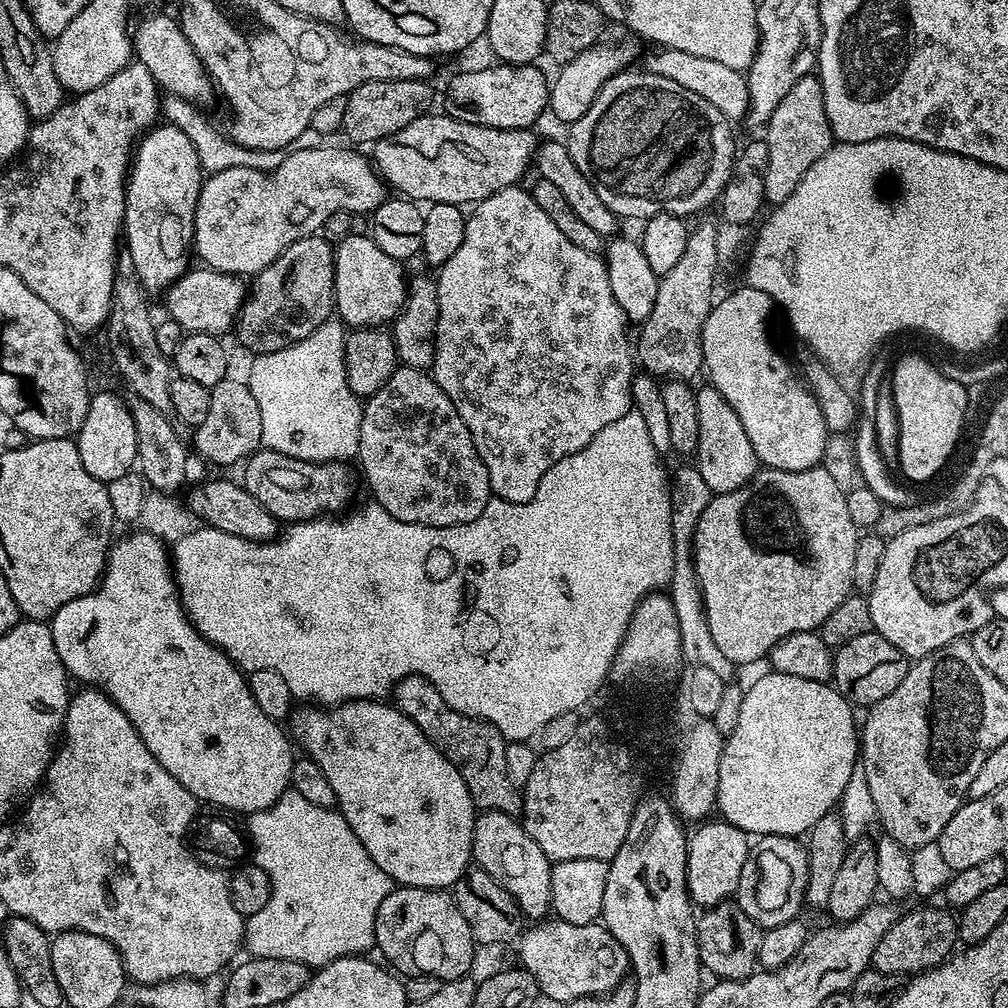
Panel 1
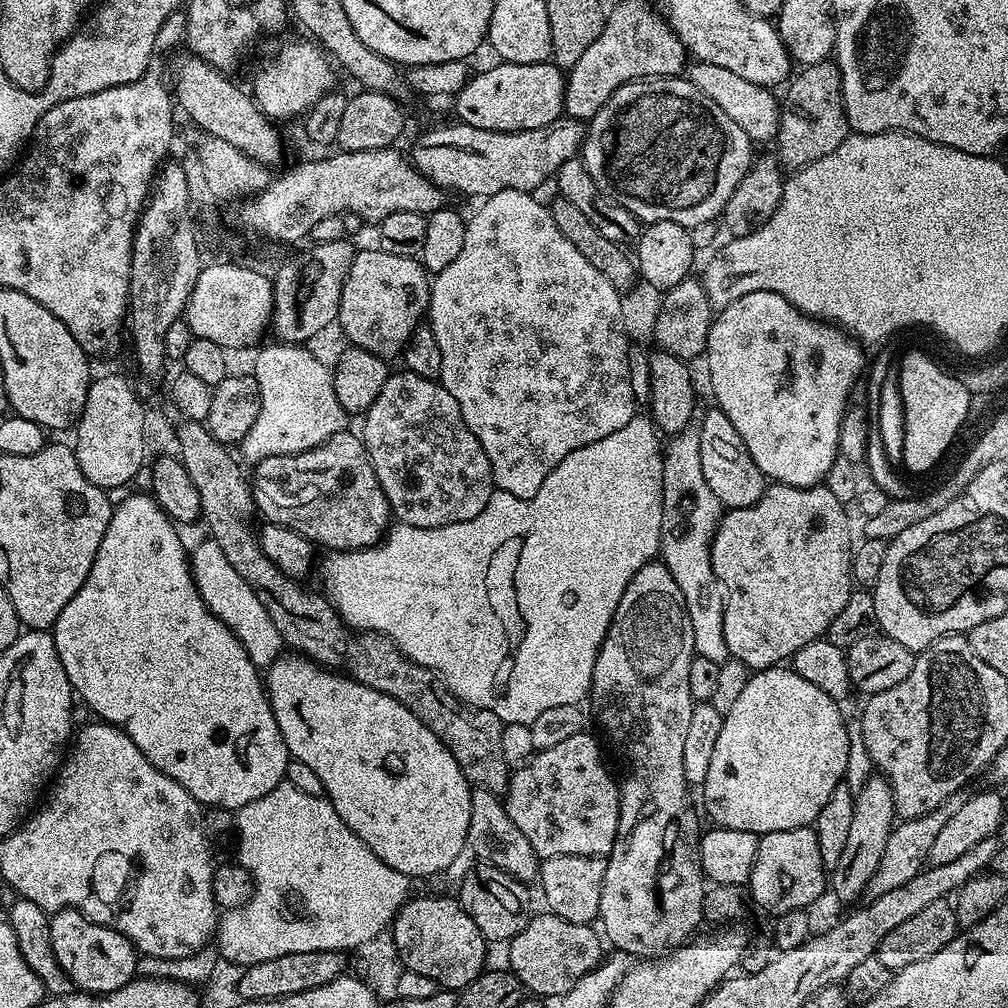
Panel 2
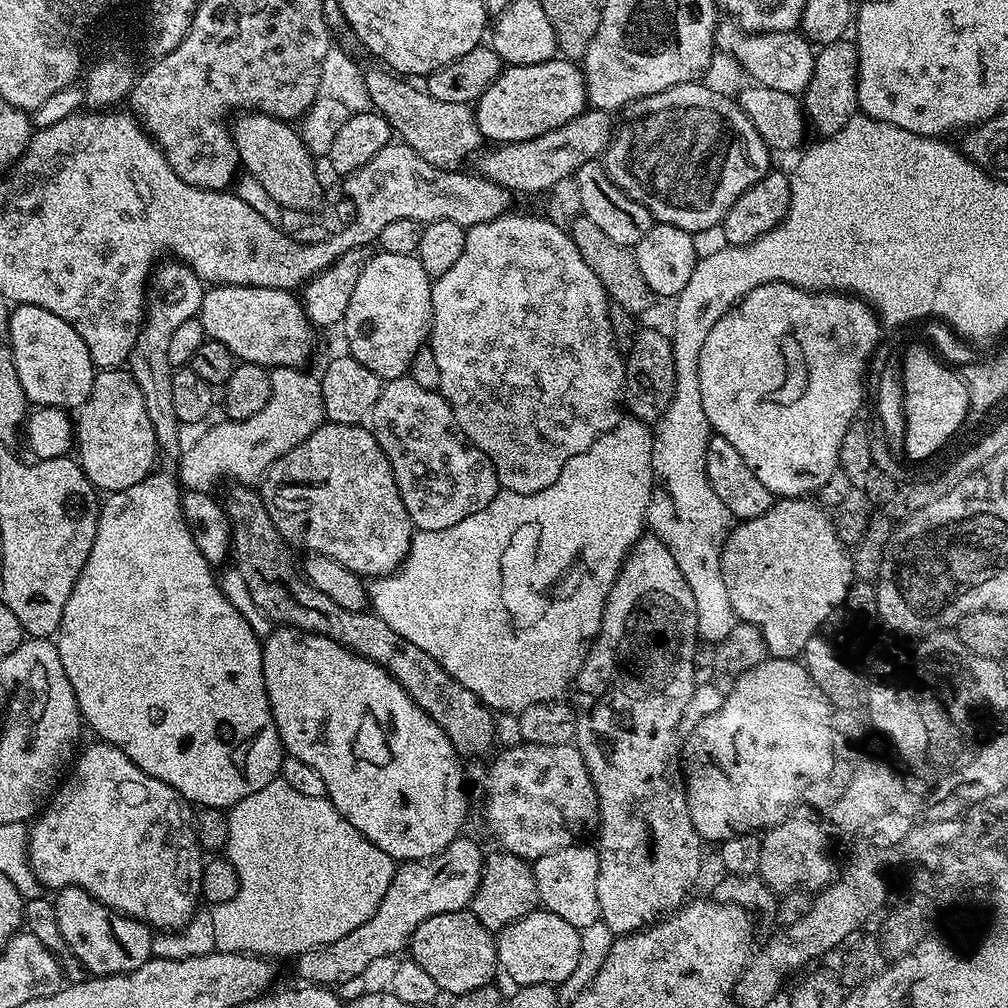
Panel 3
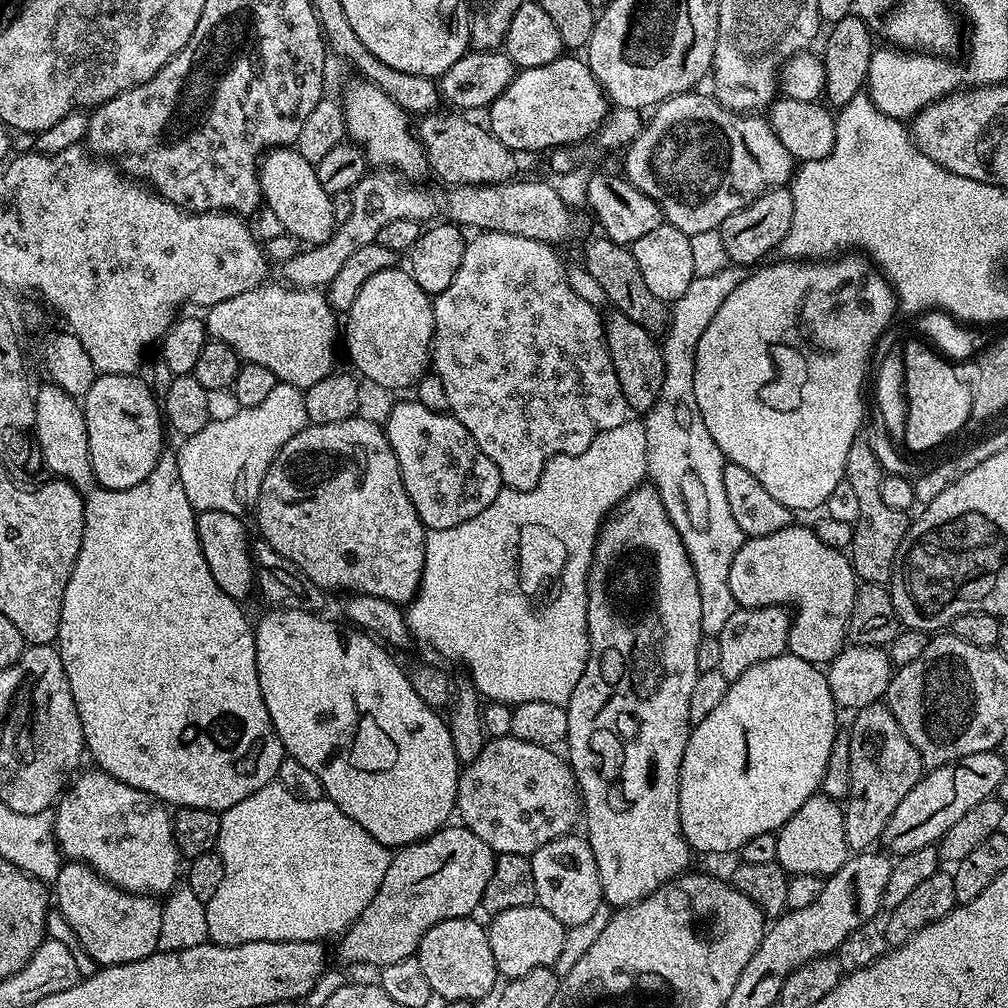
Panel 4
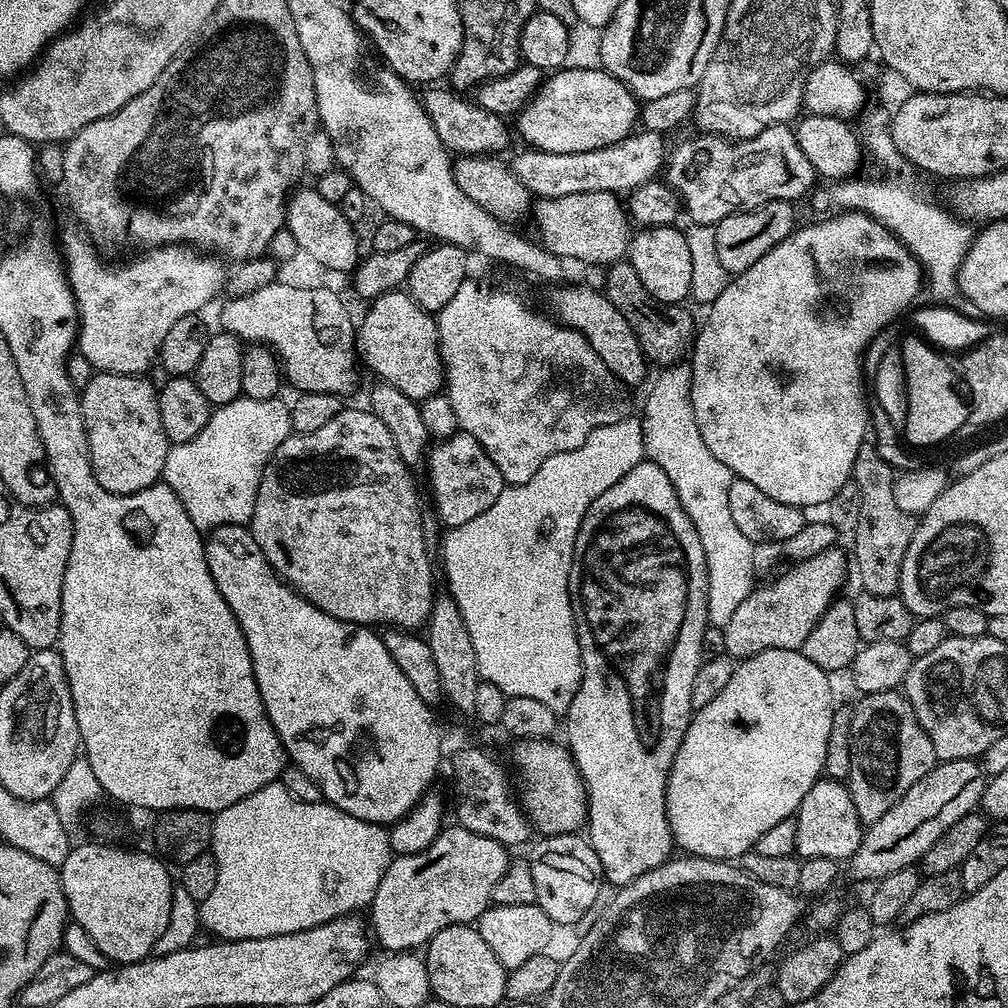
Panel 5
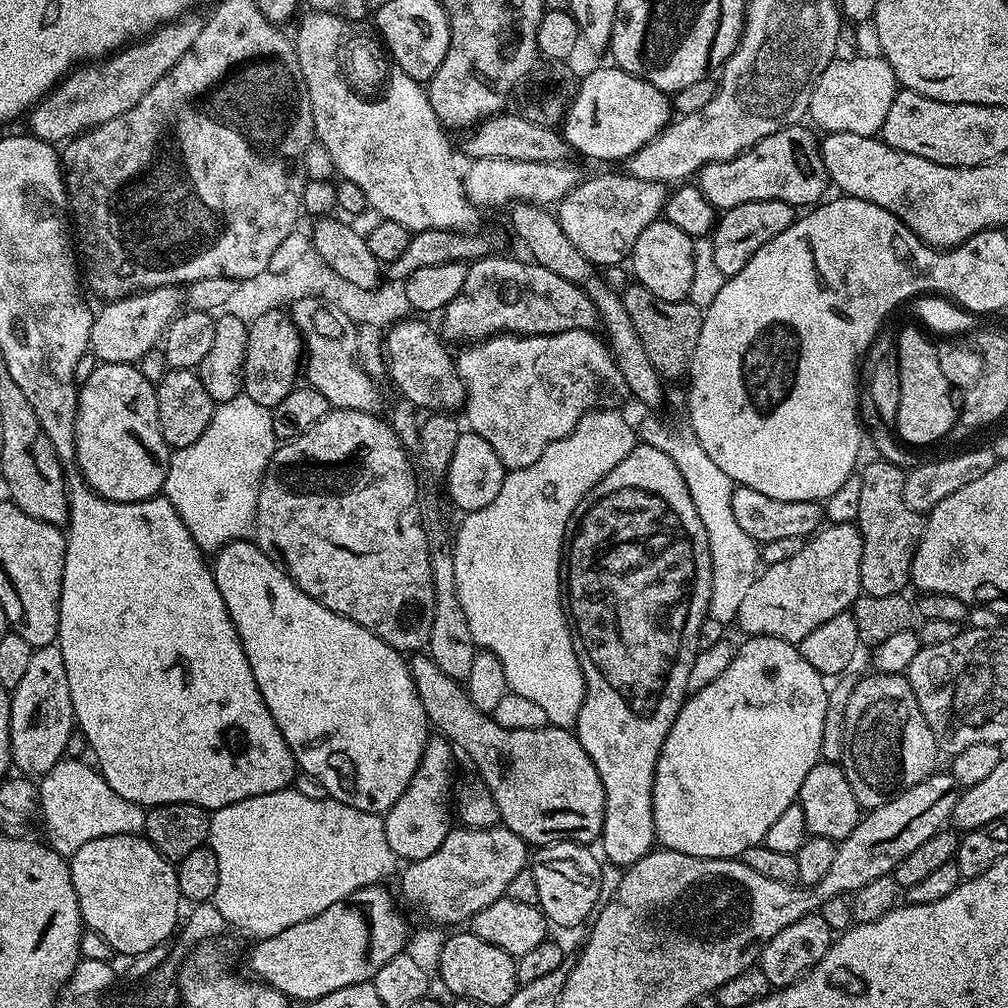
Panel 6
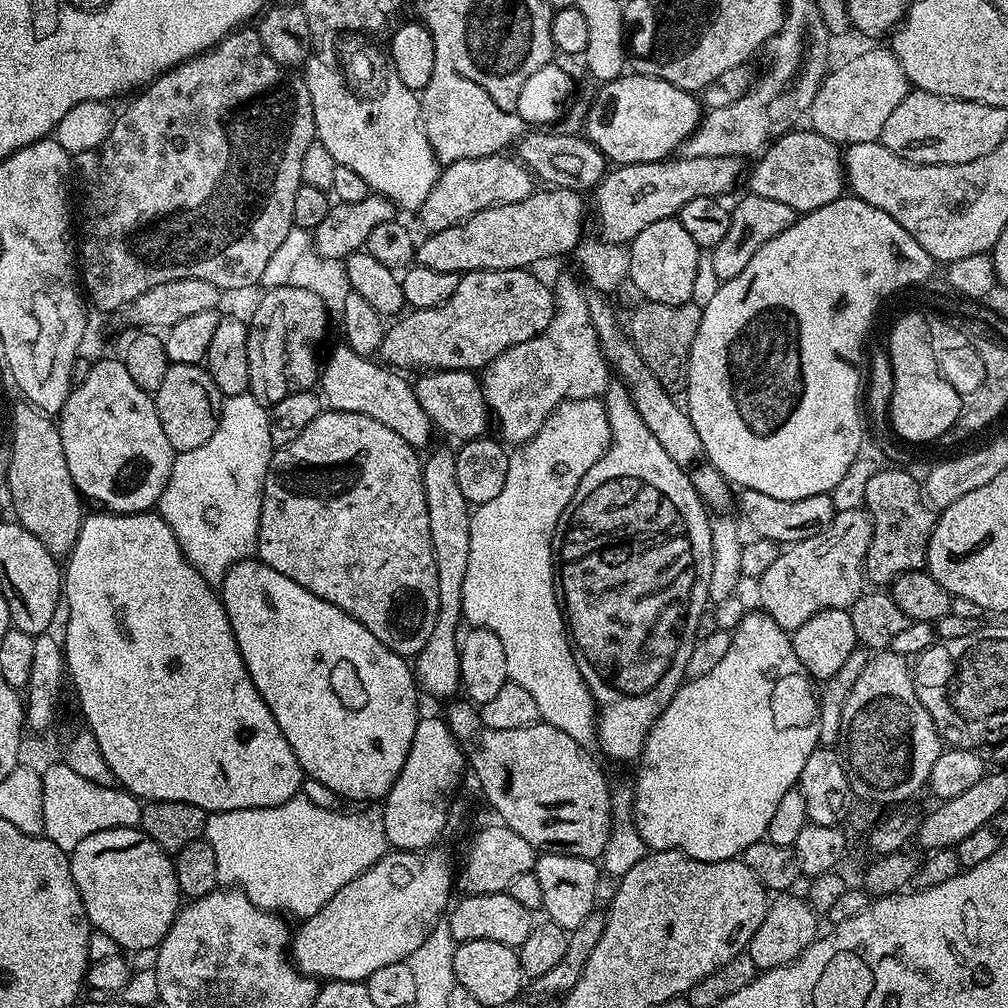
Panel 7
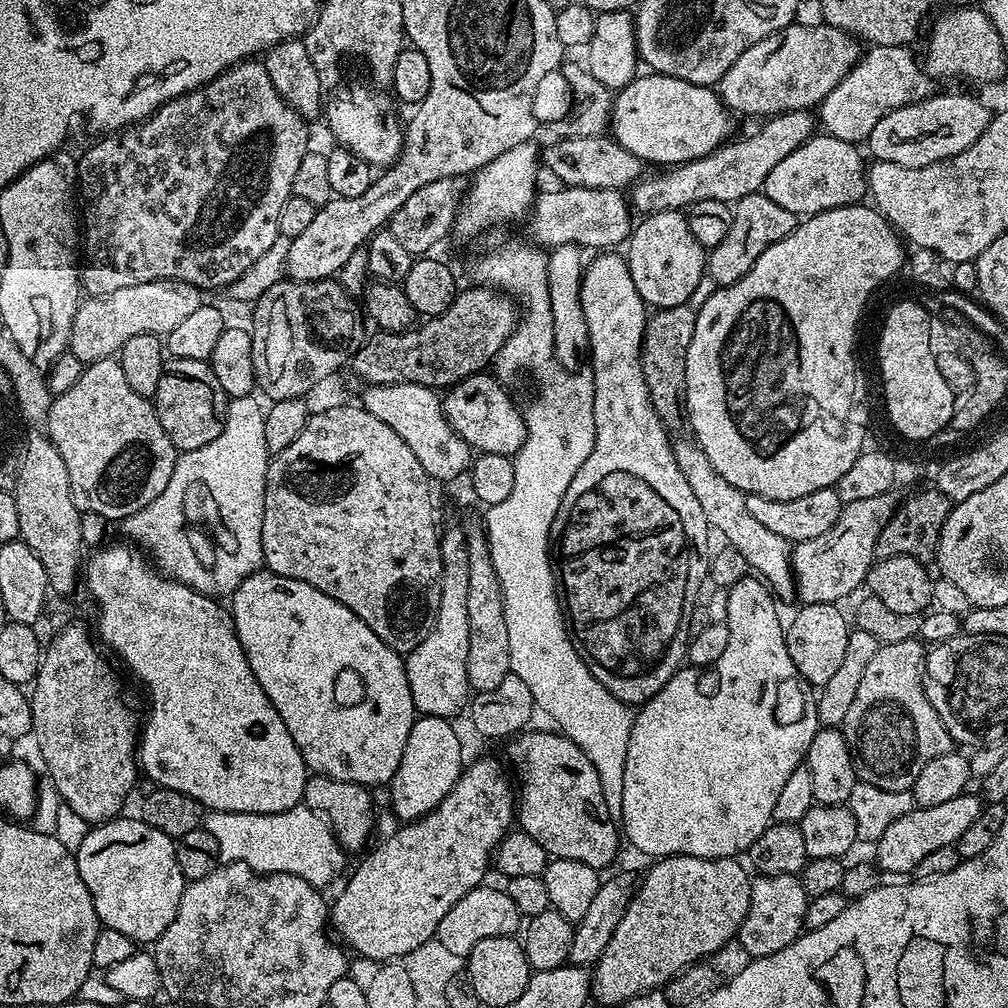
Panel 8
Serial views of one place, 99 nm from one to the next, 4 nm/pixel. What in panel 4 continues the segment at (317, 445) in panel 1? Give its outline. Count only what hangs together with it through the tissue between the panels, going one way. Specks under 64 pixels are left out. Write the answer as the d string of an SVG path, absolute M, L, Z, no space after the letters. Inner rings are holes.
M279 382L256 406L237 407L235 411L233 416L224 416L221 420L209 419L208 424L202 426L198 434L187 437L176 452L180 467L178 478L182 478L186 498L190 498L197 513L221 508L226 514L243 517L247 508L248 511L255 509L270 462L294 434L310 423L303 391Z

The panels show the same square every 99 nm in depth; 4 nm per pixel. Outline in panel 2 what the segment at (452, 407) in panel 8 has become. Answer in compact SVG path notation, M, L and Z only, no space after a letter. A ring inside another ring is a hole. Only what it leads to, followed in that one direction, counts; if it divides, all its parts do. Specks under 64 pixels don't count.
M371 246L357 251L354 262L350 266L350 274L346 274L346 282L342 286L340 299L340 315L338 328L344 331L349 345L370 350L370 354L385 358L399 357L404 345L408 343L410 334L421 327L428 310L428 294L430 291L430 276L419 259L402 254L386 254L378 246Z

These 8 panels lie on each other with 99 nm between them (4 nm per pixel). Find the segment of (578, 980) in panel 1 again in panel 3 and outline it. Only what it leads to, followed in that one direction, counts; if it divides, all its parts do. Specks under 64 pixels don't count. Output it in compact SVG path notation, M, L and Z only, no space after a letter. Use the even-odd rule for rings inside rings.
M537 910L518 918L506 926L495 937L496 963L499 971L513 980L513 985L550 984L558 986L578 966L580 957L580 929L570 926L558 914L547 910Z

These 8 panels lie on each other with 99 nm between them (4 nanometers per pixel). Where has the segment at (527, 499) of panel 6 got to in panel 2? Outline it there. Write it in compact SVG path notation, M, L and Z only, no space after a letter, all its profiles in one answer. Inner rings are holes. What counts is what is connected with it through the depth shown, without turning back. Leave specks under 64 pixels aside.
M638 414L622 430L614 430L614 434L606 434L606 438L598 438L598 442L590 442L590 446L582 446L558 466L542 482L542 490L534 494L532 500L514 498L514 494L493 491L490 502L474 518L466 522L454 522L450 526L437 528L419 528L409 524L393 523L384 533L384 539L369 548L356 548L352 552L329 551L324 560L324 569L320 576L324 579L323 595L332 601L345 624L360 632L379 632L389 636L396 648L406 658L426 666L444 681L445 688L456 699L471 708L490 710L498 714L501 724L526 724L534 722L538 714L550 710L553 706L580 704L589 695L594 674L594 662L598 658L598 650L608 633L610 622L618 610L618 602L622 602L622 594L626 594L626 586L630 586L630 578L642 570L642 566L653 563L660 555L660 539L662 538L662 466L664 453L658 429L647 415Z

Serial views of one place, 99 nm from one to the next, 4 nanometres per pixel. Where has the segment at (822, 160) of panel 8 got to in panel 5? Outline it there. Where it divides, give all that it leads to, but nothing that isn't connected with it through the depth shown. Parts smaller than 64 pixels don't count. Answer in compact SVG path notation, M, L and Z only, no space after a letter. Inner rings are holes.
M775 124L762 130L762 134L739 142L711 134L696 135L700 136L682 141L673 152L671 149L666 160L666 183L679 196L683 211L693 224L716 225L730 214L749 212L771 200L800 202L811 190L812 183L817 183L814 166L810 166L810 158L798 146L795 131L788 124Z

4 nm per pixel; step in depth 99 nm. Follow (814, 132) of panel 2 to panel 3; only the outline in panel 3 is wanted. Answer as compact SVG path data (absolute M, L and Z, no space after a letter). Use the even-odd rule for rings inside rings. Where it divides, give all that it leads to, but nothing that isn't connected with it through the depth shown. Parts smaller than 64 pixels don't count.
M845 38L833 44L823 45L816 52L814 74L802 94L807 123L823 138L838 134L850 118L858 112L858 50L851 39Z

